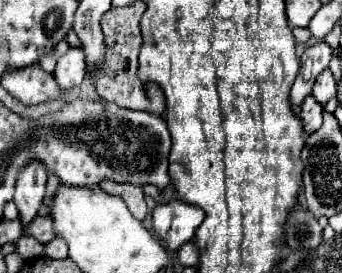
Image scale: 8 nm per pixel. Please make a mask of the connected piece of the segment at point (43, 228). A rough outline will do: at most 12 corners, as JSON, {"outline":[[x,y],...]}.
{"outline":[[49,217],[27,223],[27,237],[39,243],[51,241],[55,233]]}

